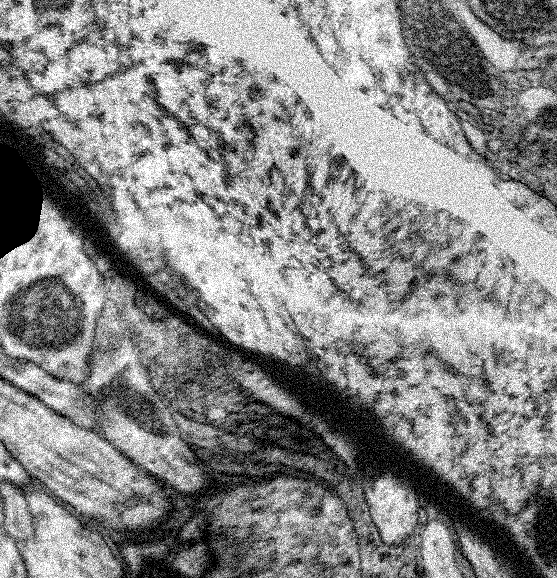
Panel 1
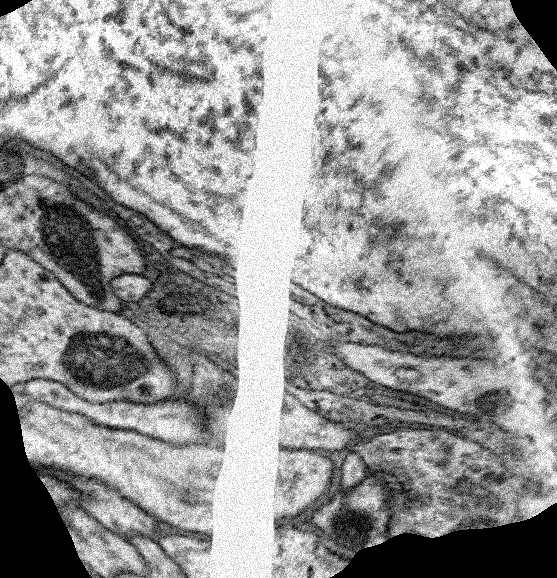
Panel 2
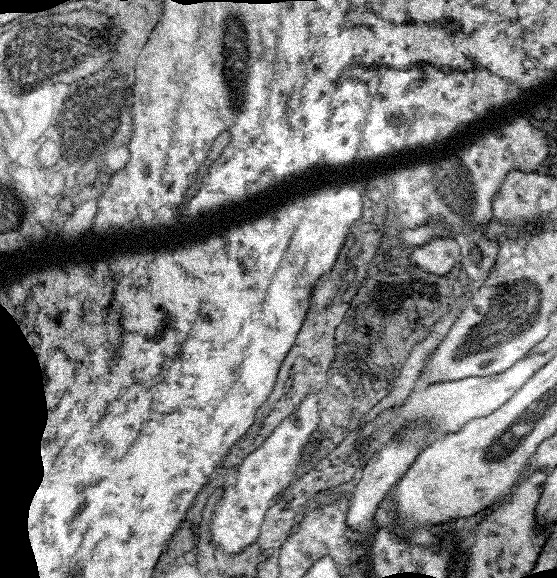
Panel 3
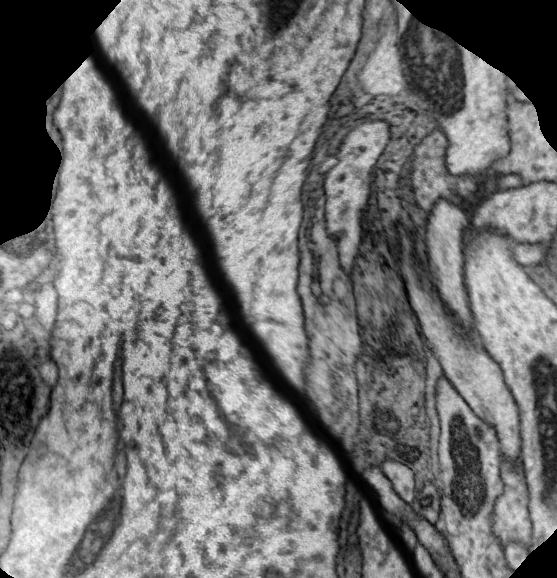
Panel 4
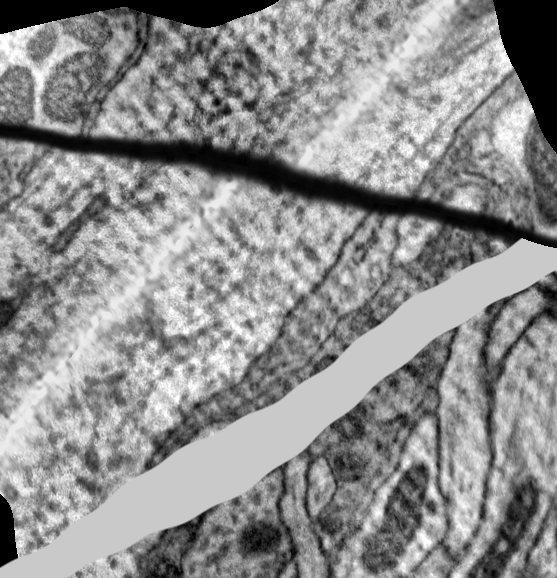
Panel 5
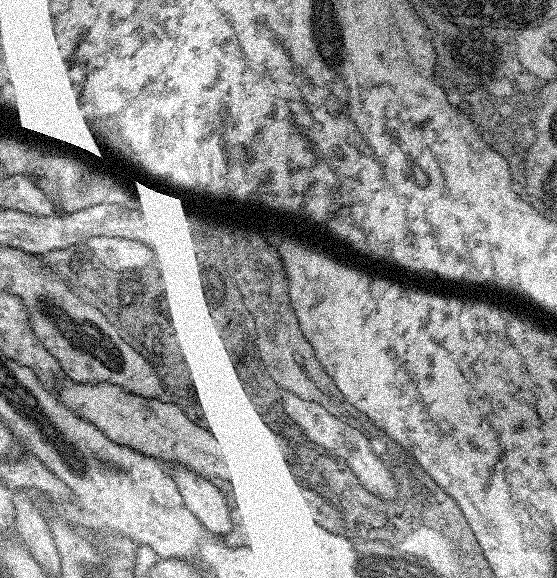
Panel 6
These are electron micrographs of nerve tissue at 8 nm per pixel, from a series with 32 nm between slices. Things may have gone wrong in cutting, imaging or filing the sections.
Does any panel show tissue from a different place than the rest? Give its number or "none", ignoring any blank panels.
none

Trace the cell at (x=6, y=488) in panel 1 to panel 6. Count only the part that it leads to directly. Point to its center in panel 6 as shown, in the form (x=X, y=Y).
(x=34, y=529)

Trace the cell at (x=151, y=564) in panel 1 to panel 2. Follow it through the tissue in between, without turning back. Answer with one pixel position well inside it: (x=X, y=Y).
(x=359, y=519)

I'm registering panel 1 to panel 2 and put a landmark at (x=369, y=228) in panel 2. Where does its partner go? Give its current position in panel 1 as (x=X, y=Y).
(x=298, y=338)

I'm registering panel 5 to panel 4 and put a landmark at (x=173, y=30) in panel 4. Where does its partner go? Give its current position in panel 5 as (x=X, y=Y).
(x=353, y=23)

